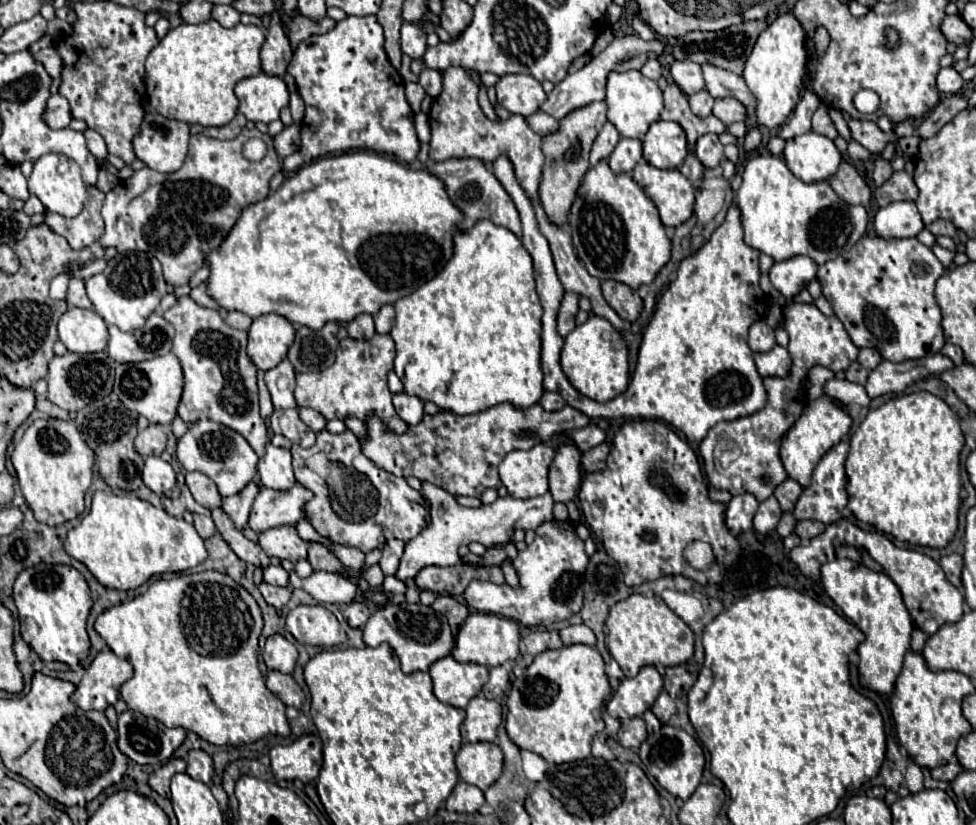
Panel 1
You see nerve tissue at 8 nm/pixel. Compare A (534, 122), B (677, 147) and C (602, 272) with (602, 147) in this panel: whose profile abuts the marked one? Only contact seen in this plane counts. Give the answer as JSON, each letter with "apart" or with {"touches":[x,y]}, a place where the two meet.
{"A":"apart","B":"apart","C":{"touches":[598,161]}}

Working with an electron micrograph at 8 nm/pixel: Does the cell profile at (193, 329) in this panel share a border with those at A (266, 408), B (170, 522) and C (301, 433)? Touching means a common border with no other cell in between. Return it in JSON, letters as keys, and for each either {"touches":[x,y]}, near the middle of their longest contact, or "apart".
{"A":{"touches":[258,398]},"B":"apart","C":{"touches":[269,427]}}

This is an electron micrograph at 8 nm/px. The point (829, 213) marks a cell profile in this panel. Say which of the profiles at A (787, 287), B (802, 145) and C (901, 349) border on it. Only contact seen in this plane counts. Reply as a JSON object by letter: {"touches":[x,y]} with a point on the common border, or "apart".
{"A":{"touches":[798,255]},"B":{"touches":[798,177]},"C":{"touches":[845,252]}}

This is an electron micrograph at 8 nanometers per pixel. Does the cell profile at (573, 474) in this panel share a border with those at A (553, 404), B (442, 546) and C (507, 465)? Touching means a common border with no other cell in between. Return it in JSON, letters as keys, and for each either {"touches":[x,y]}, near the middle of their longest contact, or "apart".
{"A":"apart","B":{"touches":[551,496]},"C":{"touches":[548,468]}}

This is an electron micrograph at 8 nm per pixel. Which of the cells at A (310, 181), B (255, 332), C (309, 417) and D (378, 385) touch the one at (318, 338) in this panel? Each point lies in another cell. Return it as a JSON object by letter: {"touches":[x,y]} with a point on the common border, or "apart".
{"A":{"touches":[318,329]},"B":{"touches":[292,342]},"C":"apart","D":{"touches":[326,367]}}

